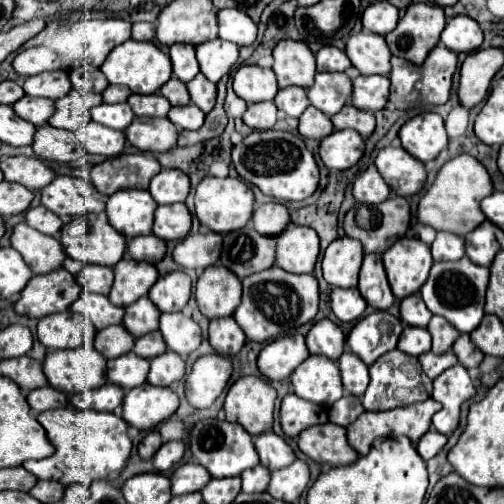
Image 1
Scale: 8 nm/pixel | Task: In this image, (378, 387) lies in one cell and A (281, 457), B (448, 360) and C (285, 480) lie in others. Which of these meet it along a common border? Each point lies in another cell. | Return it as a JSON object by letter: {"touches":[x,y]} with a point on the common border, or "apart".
{"A":"apart","B":{"touches":[423,370]},"C":"apart"}

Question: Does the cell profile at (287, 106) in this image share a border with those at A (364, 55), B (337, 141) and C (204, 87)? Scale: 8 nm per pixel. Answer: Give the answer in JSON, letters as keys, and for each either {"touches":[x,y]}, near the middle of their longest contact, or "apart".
{"A":"apart","B":"apart","C":"apart"}

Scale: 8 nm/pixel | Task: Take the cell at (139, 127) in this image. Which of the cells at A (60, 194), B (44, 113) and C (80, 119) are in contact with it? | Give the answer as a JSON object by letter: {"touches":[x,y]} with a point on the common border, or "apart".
{"A":"apart","B":"apart","C":"apart"}

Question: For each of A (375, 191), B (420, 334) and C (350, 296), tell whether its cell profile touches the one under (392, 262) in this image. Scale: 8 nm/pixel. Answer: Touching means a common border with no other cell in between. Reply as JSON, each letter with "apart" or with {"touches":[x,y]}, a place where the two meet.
{"A":"apart","B":"apart","C":"apart"}

